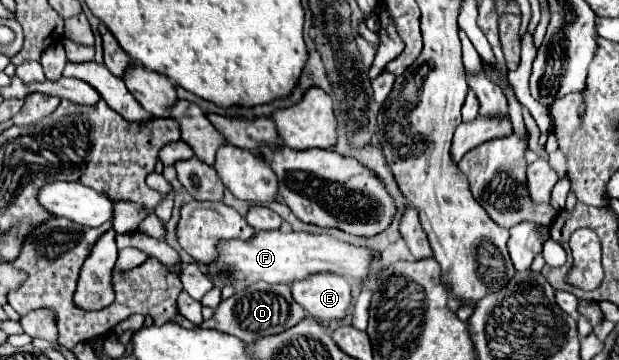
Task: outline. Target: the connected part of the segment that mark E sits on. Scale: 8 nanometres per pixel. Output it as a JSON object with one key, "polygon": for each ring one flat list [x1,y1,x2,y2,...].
{"polygon":[[314,274,290,288,294,300,318,322,344,320,352,306,352,286,336,274]]}

